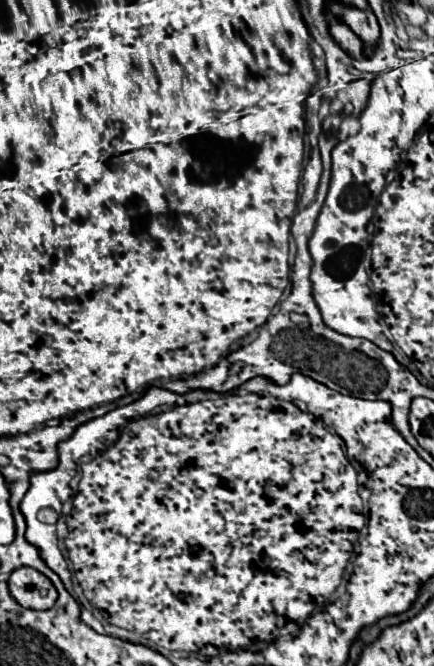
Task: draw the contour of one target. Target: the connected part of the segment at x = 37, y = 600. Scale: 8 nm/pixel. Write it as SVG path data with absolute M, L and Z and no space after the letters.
M32 567L16 569L10 575L8 585L12 597L30 609L52 609L58 599L58 591L52 581Z

